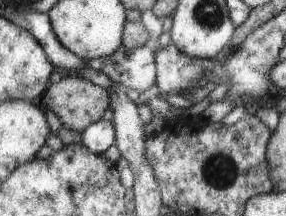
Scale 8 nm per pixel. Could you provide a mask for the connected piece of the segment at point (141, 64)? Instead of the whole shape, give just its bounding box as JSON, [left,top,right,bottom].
[87,44,156,93]

